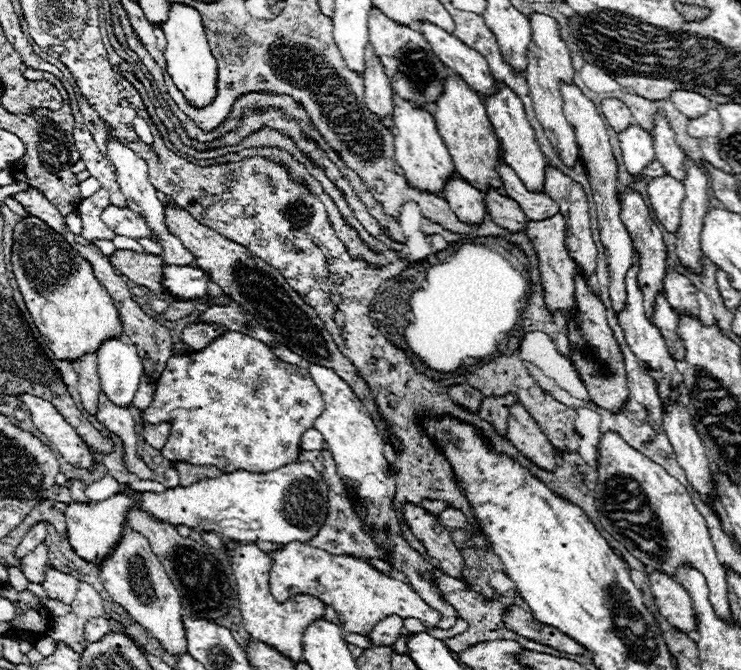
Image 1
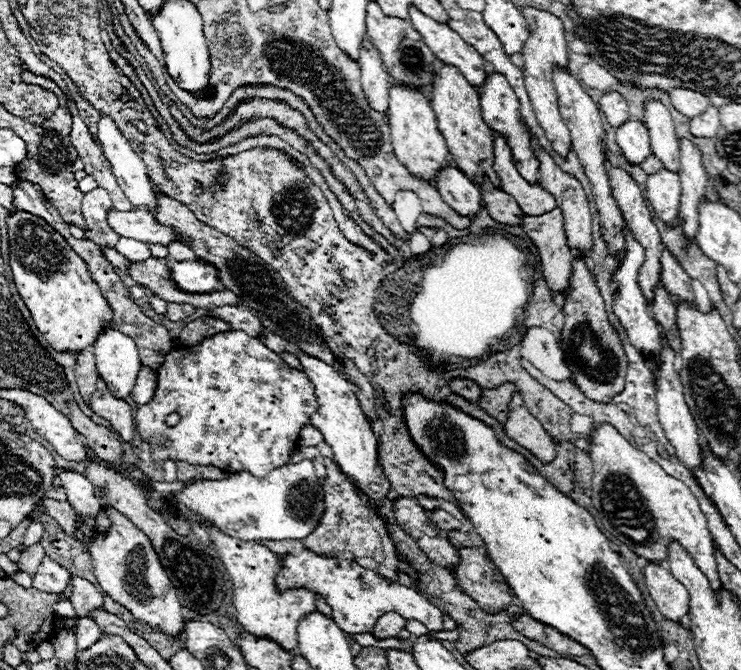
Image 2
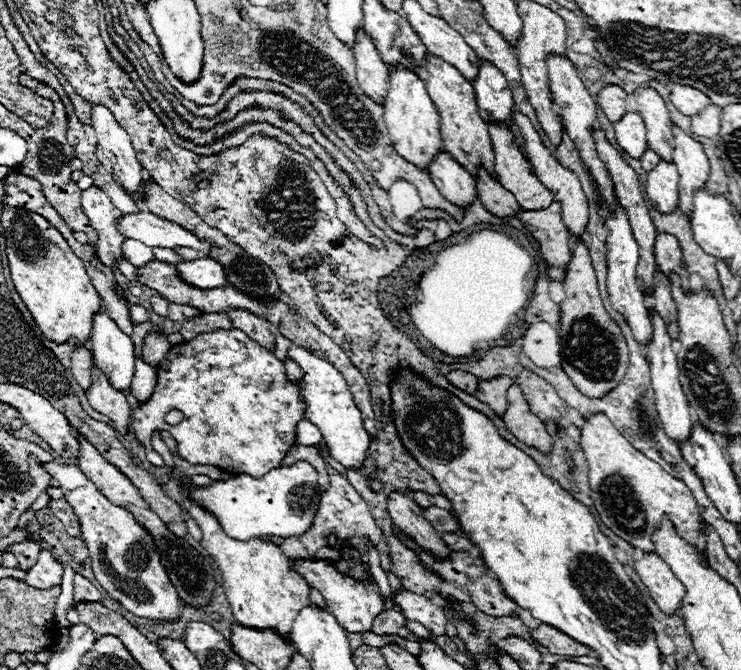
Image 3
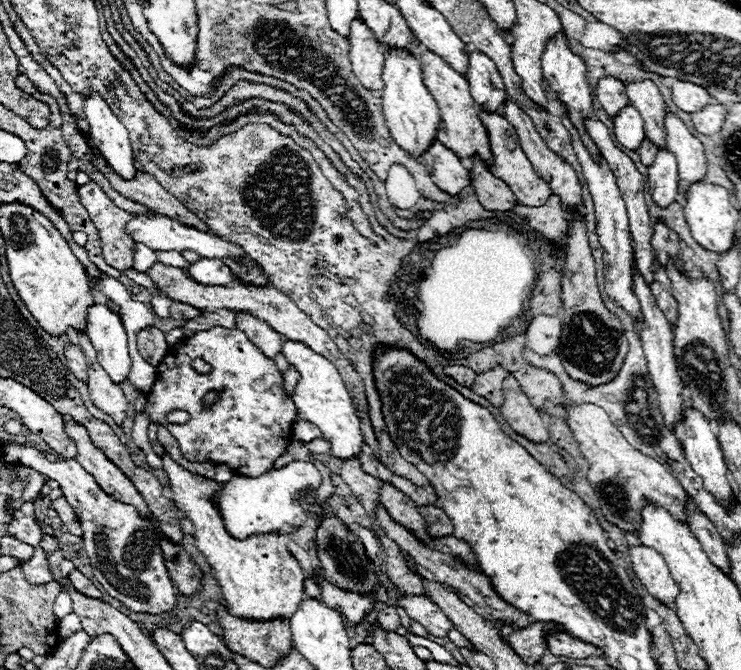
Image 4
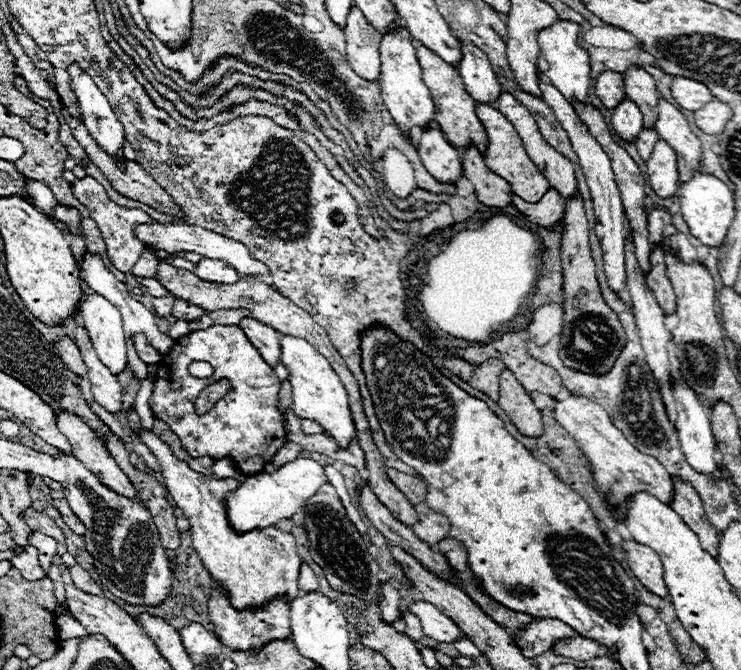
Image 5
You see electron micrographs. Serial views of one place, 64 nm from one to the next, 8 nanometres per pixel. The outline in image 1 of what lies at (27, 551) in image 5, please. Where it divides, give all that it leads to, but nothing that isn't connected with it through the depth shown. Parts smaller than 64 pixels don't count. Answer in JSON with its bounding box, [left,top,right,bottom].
[40,564,78,604]

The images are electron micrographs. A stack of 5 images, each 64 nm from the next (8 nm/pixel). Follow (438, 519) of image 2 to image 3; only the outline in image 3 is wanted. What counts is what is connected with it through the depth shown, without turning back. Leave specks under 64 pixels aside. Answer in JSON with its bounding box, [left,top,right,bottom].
[424,506,458,534]

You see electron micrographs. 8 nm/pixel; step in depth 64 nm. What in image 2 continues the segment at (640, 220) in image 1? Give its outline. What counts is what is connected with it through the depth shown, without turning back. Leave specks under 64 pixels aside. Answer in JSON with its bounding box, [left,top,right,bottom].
[604,158,662,302]

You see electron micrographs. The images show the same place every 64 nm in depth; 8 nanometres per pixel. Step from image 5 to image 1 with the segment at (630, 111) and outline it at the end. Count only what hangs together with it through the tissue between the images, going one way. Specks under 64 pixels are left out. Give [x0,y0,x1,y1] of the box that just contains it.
[618,124,656,174]

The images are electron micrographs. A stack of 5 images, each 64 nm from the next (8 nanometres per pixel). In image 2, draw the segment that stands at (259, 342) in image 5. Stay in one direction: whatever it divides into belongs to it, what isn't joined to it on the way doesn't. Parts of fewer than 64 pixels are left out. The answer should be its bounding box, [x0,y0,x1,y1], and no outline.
[208,306,266,338]

